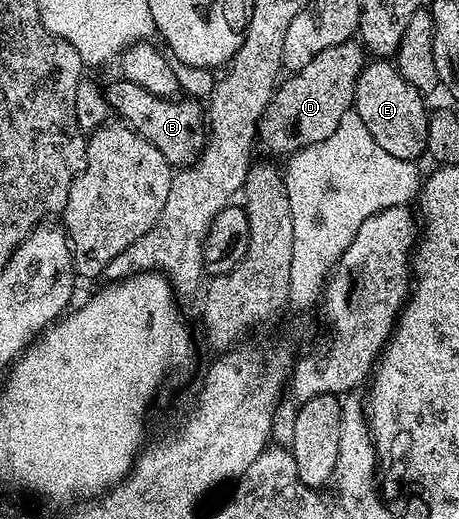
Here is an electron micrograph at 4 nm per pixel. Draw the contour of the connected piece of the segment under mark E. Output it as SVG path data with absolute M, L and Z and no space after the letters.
M370 61L356 81L352 111L360 117L360 121L364 121L368 133L372 133L376 145L380 145L384 153L418 161L426 155L428 121L431 116L422 99L425 99L423 92L418 91L414 85L408 85L393 62Z

